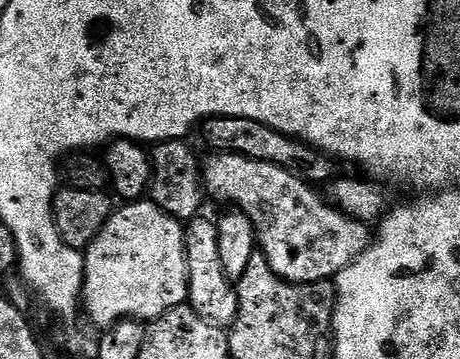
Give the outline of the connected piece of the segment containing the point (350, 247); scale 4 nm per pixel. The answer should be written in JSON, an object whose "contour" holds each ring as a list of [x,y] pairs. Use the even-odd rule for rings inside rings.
{"contour":[[[211,153],[203,163],[203,190],[217,202],[234,205],[246,213],[255,226],[258,250],[269,261],[273,273],[277,273],[282,279],[288,279],[290,283],[322,283],[334,280],[336,275],[340,275],[349,264],[355,262],[373,239],[368,224],[337,210],[334,203],[315,192],[318,190],[312,184],[298,179],[293,171],[286,171],[277,165],[230,153]]]}

